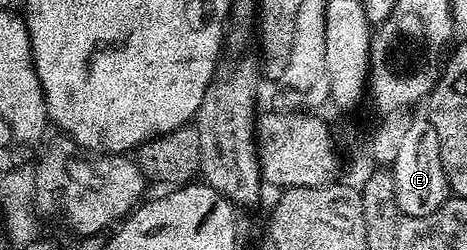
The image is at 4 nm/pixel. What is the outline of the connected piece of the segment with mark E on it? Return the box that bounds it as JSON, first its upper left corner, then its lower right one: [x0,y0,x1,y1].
[393,116,449,216]

